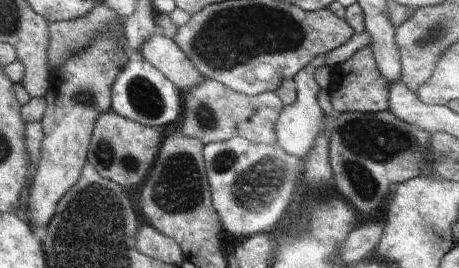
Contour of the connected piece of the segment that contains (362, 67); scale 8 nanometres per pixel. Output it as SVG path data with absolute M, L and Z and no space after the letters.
M368 48L358 50L348 61L337 67L328 95L331 97L330 103L335 113L338 114L346 112L369 114L389 109L389 83L378 71L373 54Z

